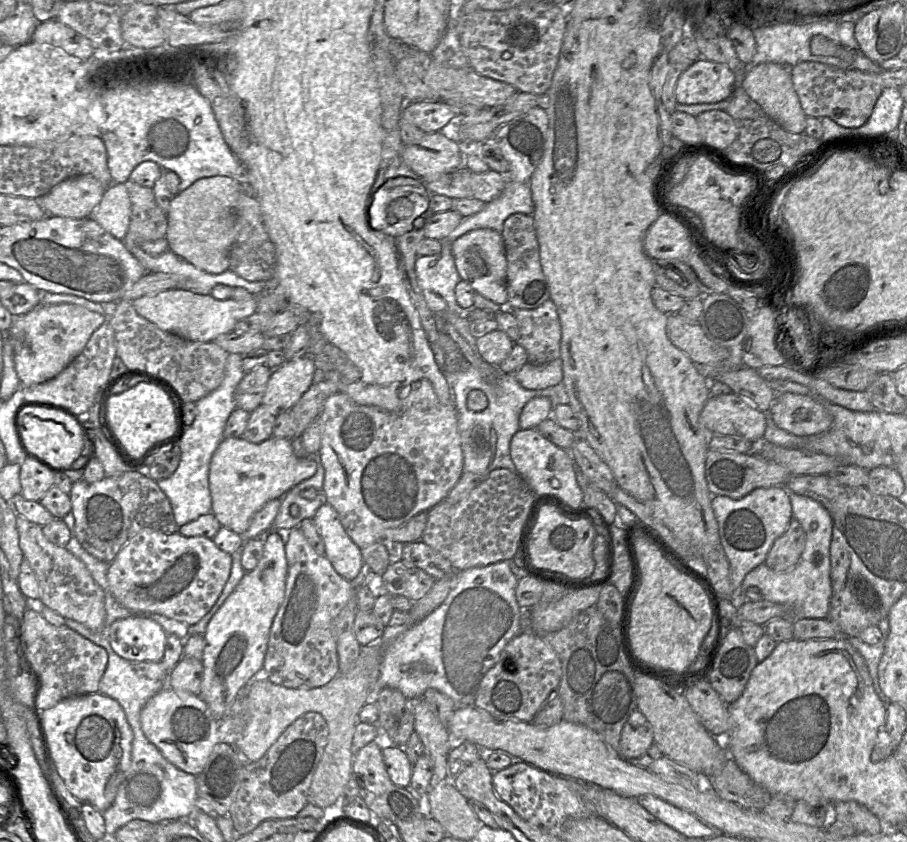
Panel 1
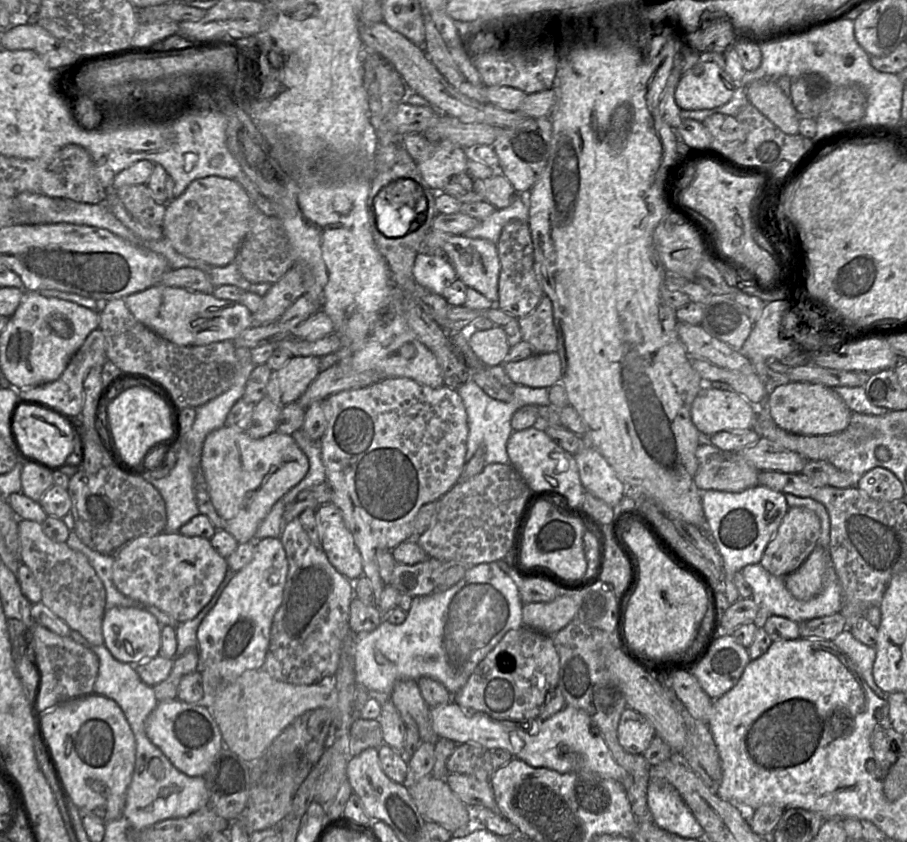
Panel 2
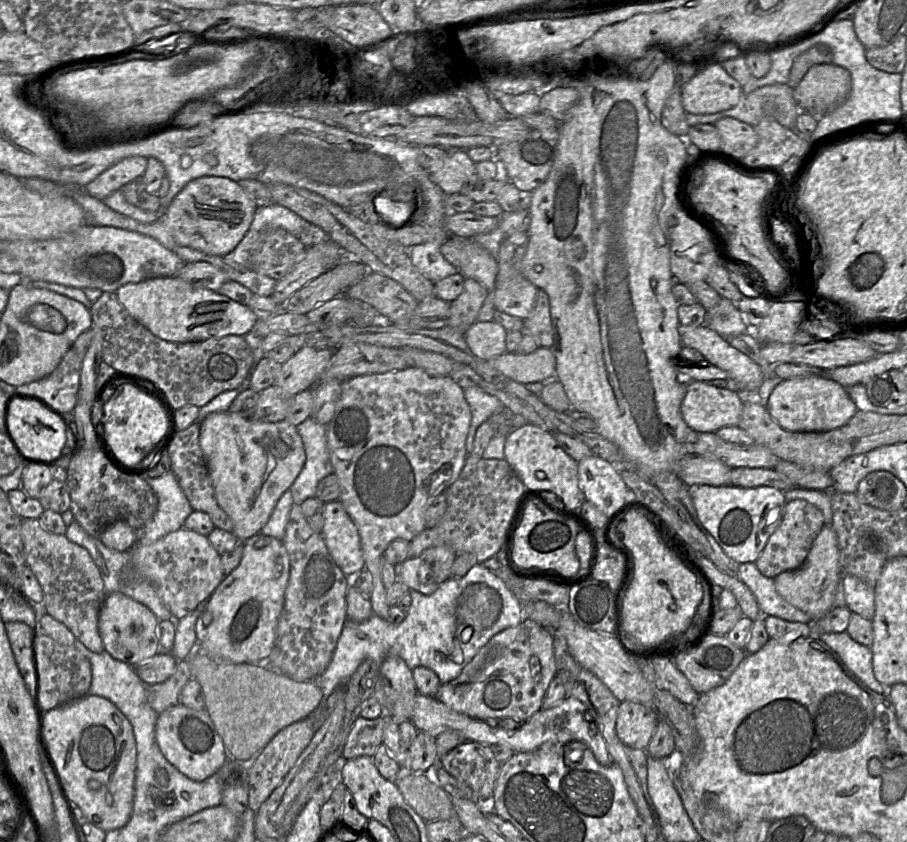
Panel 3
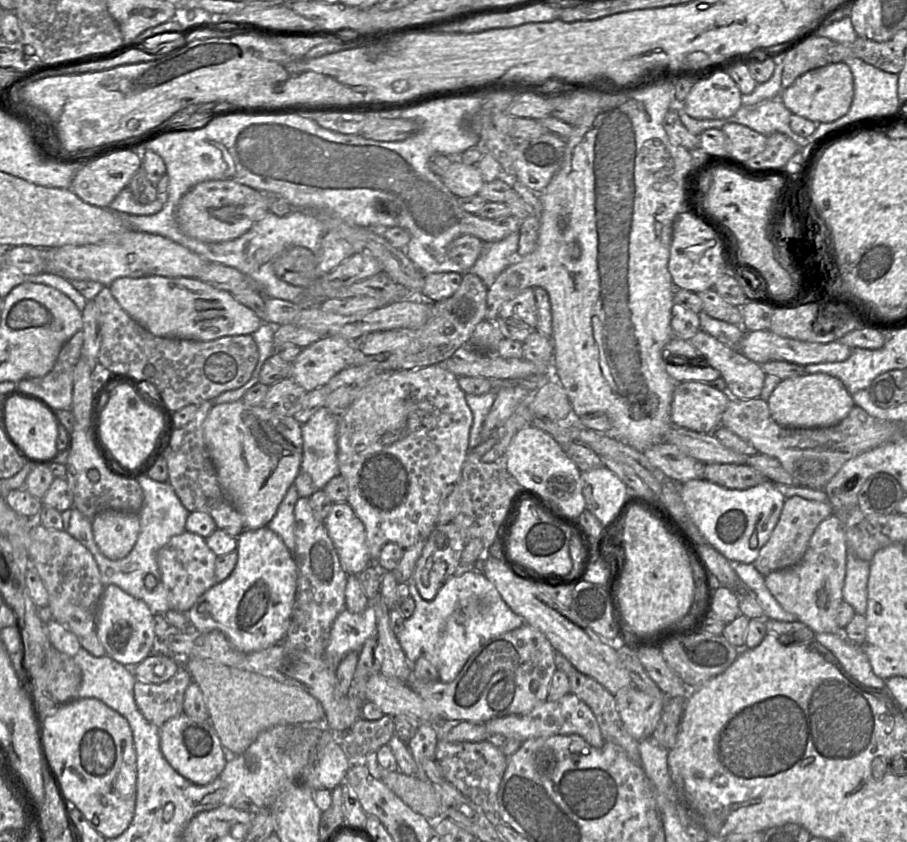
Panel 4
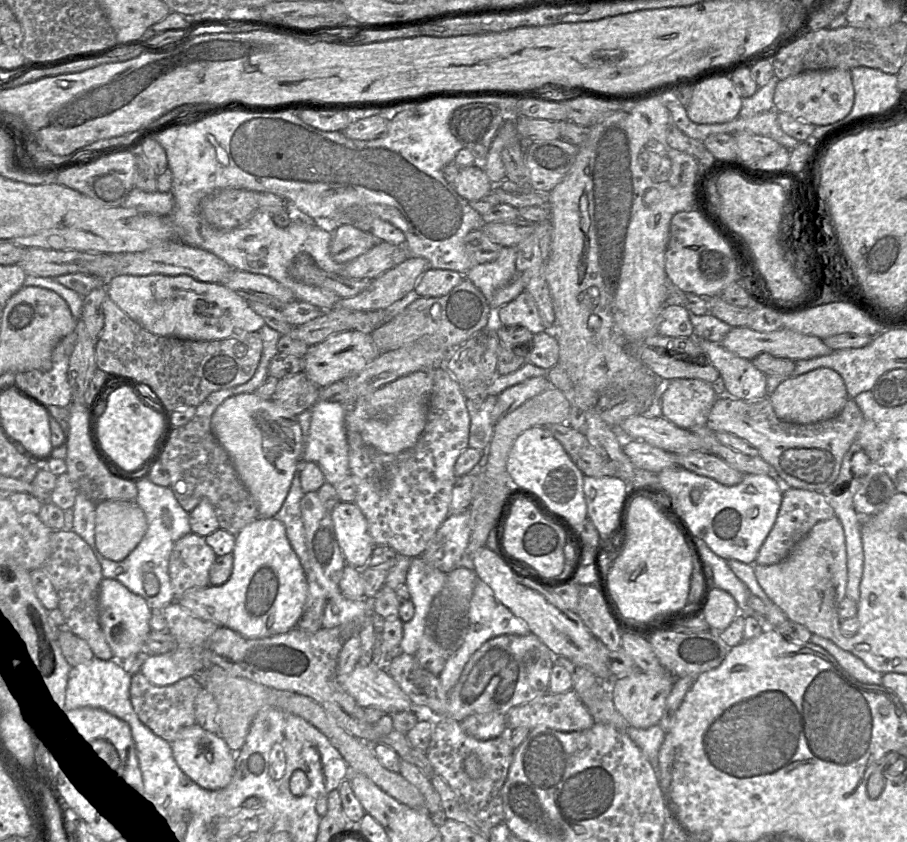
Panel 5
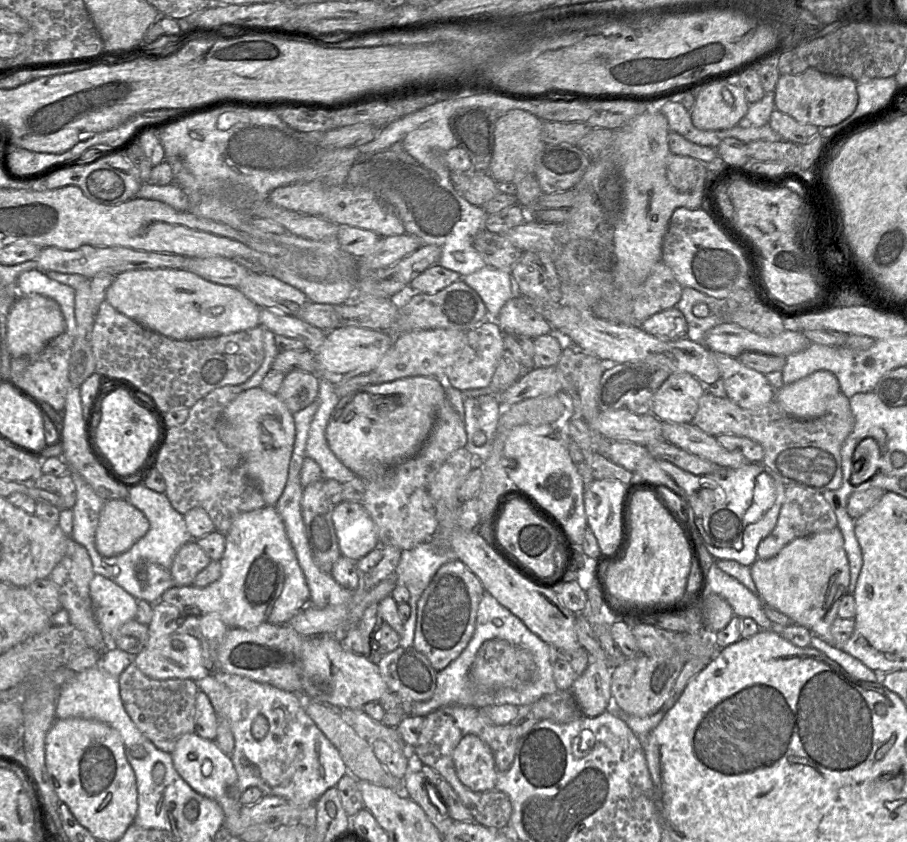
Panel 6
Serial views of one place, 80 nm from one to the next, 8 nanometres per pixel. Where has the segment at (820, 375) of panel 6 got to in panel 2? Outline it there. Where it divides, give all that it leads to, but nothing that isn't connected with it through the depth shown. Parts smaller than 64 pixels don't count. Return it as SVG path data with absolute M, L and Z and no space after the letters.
M792 382L777 386L768 395L768 408L776 425L802 435L828 435L840 432L850 424L852 411L833 388L808 382Z

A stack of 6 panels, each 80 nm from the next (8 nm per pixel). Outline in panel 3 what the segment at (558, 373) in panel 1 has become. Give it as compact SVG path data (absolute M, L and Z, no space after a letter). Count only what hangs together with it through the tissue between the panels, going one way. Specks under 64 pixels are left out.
M540 347L529 355L506 352L488 361L503 375L522 384L555 378L556 357L550 348Z

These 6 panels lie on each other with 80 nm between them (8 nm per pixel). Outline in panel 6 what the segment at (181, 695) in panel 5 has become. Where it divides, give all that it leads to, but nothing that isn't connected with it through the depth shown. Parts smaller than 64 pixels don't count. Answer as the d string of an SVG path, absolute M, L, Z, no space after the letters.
M132 662L118 677L124 707L137 728L160 750L172 753L177 741L185 734L195 732L196 696L200 691L191 679L155 680L144 675Z

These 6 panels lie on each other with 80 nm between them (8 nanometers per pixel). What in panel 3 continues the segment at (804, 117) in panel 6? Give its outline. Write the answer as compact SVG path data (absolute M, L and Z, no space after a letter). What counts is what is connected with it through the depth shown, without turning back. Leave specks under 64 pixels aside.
M823 63L812 66L793 90L800 112L822 117L842 105L851 91L851 75L844 67Z

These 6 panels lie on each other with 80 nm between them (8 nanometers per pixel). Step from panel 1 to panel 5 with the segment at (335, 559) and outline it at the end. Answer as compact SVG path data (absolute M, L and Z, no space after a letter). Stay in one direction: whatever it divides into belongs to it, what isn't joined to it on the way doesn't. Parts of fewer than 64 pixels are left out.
M339 502L331 519L346 564L360 570L366 567L376 545L361 510L354 502Z

